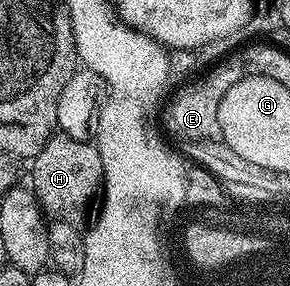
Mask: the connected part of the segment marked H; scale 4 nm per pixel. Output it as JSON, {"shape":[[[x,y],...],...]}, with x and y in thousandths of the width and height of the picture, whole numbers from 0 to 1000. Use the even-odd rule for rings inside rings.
{"shape":[[[200,462],[176,472],[103,580],[103,657],[128,685],[131,713],[190,766],[221,769],[276,745],[341,675],[359,636],[355,563],[334,514],[310,497],[269,493],[231,469]]]}

